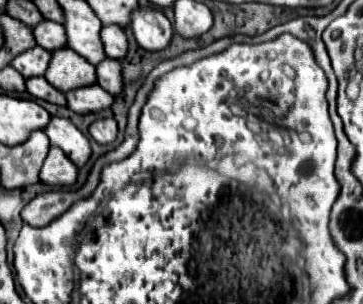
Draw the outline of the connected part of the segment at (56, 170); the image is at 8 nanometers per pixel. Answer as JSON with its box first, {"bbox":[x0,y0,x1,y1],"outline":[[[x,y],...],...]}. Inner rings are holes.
{"bbox":[41,147,79,187],"outline":[[[51,147],[43,167],[41,167],[41,181],[47,185],[61,185],[69,187],[77,181],[79,169],[73,165],[73,161],[57,147]]]}

